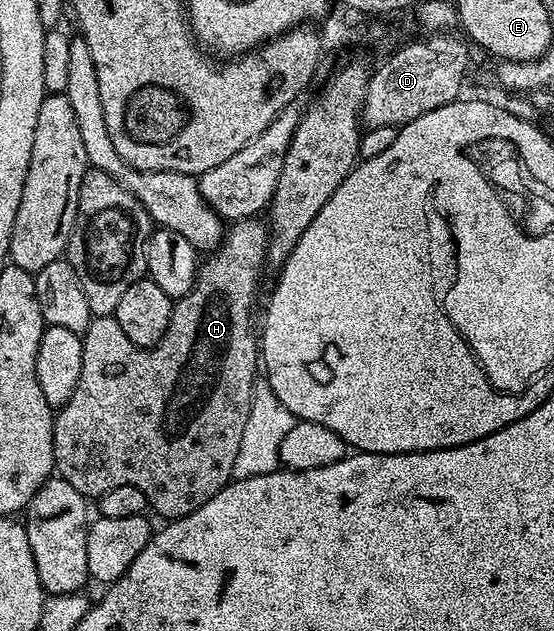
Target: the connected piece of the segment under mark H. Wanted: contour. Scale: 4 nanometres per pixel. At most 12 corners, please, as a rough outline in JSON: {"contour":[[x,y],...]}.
{"contour":[[229,223],[153,348],[82,333],[52,422],[85,498],[177,520],[230,483],[268,225]]}

